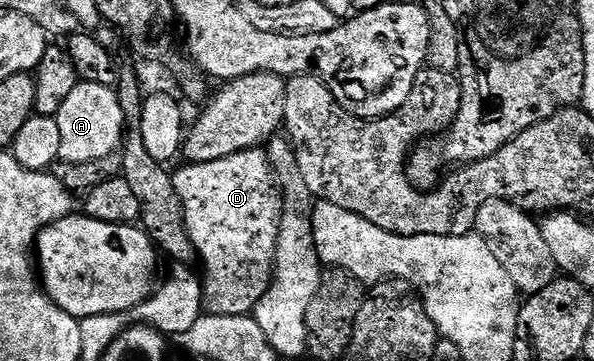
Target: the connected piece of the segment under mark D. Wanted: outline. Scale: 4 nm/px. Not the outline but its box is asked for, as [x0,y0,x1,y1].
[172,150,282,316]

